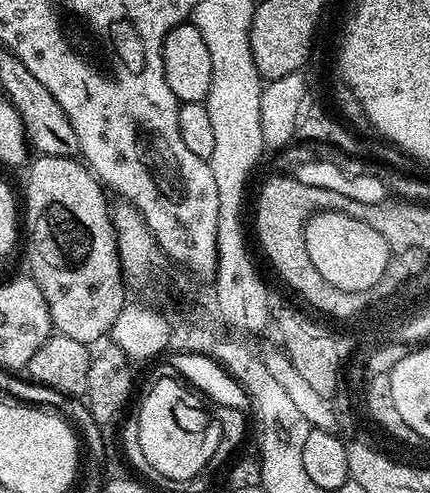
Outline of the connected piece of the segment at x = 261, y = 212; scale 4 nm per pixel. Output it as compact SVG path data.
M286 174L274 176L263 184L254 210L256 234L267 260L284 286L292 284L294 288L302 290L304 296L316 306L324 306L323 309L328 310L328 313L344 315L344 302L332 302L332 291L322 282L321 273L312 274L316 267L311 263L305 246L306 222L320 211L321 203L333 199L334 193L304 185Z

